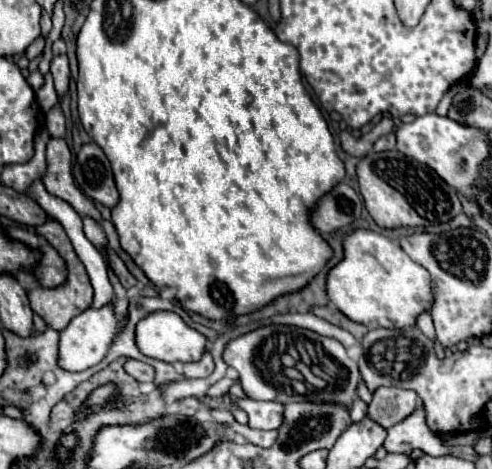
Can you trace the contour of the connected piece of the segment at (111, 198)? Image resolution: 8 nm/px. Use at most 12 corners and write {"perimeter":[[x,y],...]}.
{"perimeter":[[96,143],[80,149],[72,175],[86,197],[120,201],[110,161]]}

